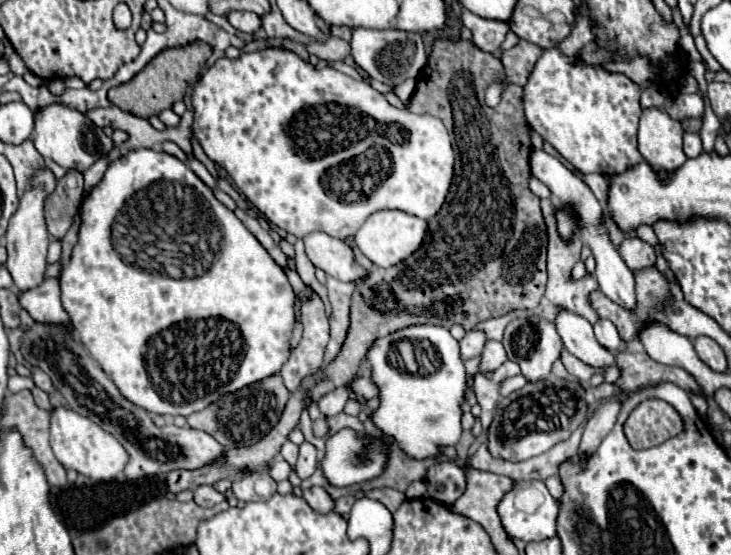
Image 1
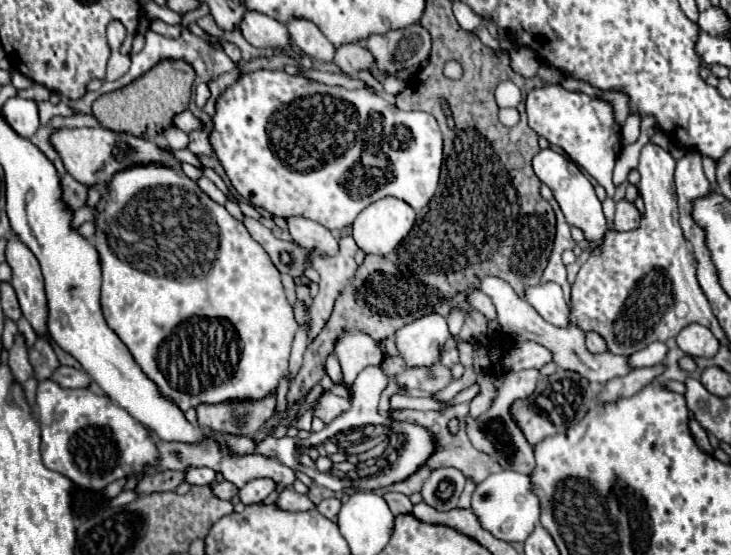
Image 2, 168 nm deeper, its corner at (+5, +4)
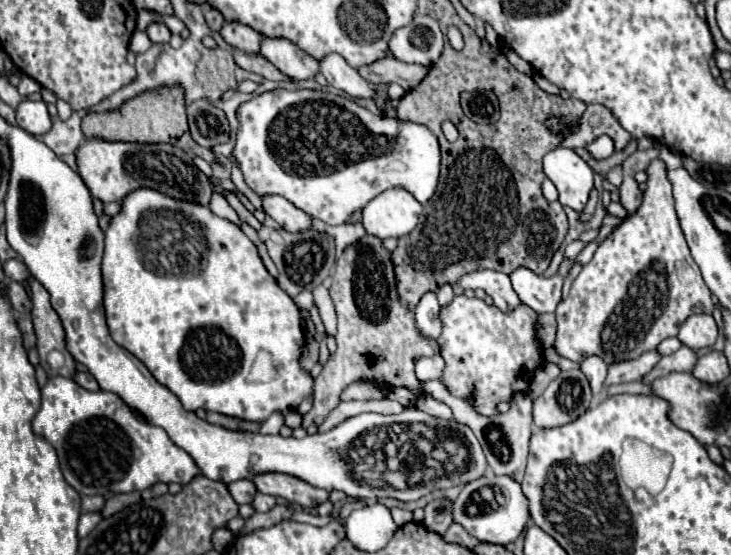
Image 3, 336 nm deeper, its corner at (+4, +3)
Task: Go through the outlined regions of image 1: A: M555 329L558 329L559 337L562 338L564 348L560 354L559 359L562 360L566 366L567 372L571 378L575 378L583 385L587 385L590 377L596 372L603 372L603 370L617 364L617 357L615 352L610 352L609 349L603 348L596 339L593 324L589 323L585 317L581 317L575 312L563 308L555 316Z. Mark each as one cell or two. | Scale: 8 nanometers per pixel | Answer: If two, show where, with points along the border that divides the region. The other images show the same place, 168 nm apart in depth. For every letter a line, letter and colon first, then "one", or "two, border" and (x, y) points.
A: two, border (564, 348), (586, 364), (594, 368), (603, 369)

